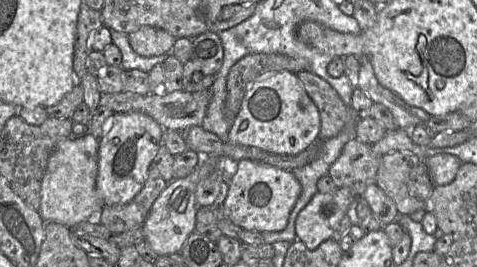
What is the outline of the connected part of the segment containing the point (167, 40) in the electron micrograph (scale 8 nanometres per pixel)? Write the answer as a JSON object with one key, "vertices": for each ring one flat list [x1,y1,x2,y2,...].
{"vertices":[[142,26,128,34,128,38,132,49,142,57,166,54,172,50,176,41,167,31,153,26]]}

